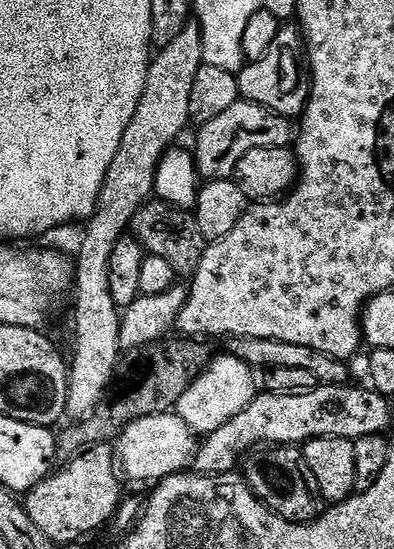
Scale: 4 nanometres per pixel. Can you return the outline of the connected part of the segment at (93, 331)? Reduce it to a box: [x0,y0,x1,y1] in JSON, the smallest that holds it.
[65,22,202,421]

